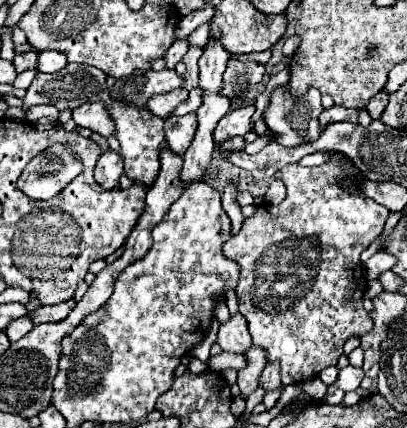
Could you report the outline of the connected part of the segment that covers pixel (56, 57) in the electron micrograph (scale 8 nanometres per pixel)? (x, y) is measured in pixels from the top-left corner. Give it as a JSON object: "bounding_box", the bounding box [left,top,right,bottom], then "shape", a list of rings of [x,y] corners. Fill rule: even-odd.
{"bounding_box":[39,51,67,73],"shape":[[[43,51],[39,53],[39,71],[41,73],[55,73],[67,65],[67,57],[59,51]]]}

